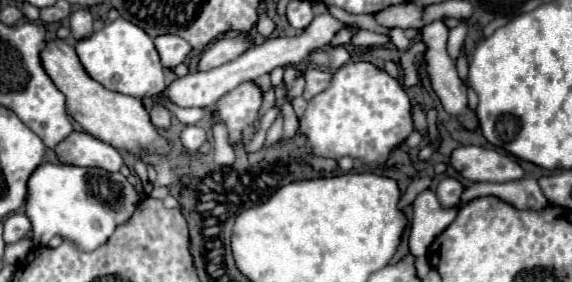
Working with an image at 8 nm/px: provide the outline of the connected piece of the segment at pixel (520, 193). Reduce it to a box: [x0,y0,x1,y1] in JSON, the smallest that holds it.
[461,177,549,211]

